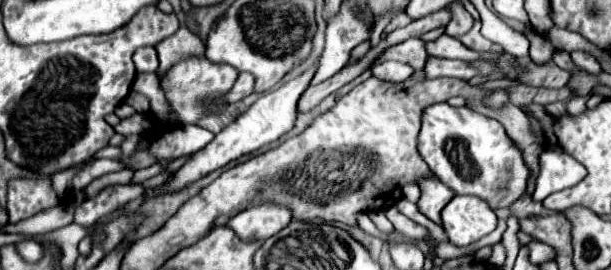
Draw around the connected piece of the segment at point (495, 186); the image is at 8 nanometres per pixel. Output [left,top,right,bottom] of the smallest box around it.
[419,104,531,210]

